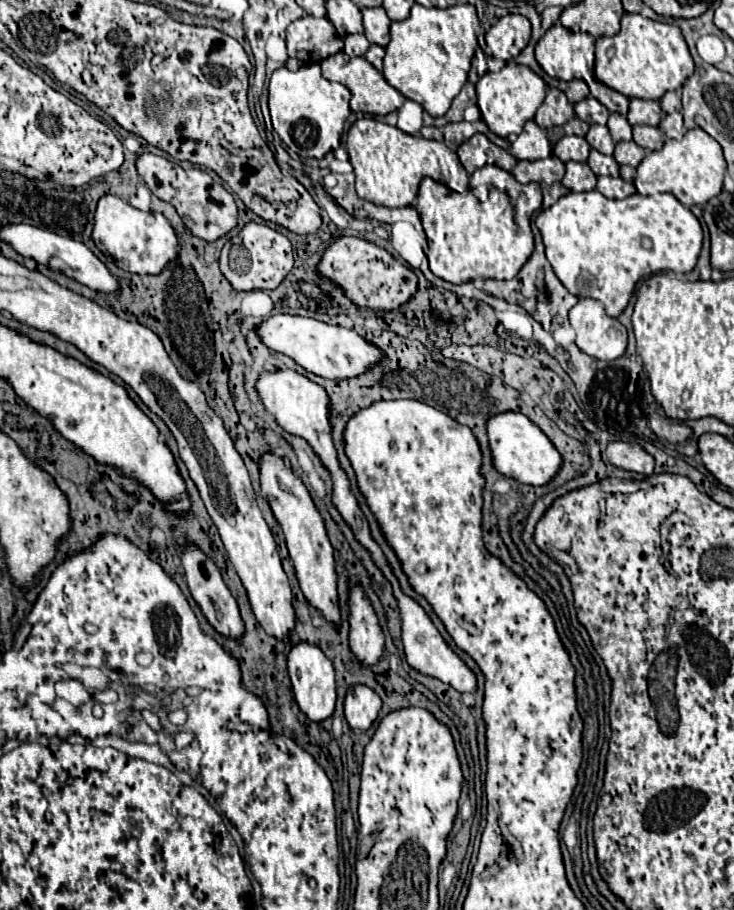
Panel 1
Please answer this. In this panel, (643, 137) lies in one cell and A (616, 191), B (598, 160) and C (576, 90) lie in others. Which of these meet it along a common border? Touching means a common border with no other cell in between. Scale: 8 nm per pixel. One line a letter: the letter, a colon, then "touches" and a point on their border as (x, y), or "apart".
A: apart
B: apart
C: apart

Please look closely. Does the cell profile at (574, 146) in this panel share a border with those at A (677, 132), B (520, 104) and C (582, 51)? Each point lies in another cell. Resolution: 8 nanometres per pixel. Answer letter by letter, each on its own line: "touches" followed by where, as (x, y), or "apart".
A: apart
B: apart
C: apart

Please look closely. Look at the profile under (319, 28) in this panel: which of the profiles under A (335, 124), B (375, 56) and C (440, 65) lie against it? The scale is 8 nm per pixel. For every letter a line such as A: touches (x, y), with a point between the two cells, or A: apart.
A: touches (311, 63)
B: apart
C: apart

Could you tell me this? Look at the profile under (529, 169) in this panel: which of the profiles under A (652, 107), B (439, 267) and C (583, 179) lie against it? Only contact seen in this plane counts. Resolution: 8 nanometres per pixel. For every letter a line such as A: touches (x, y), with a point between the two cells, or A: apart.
A: apart
B: touches (521, 182)
C: touches (564, 173)

